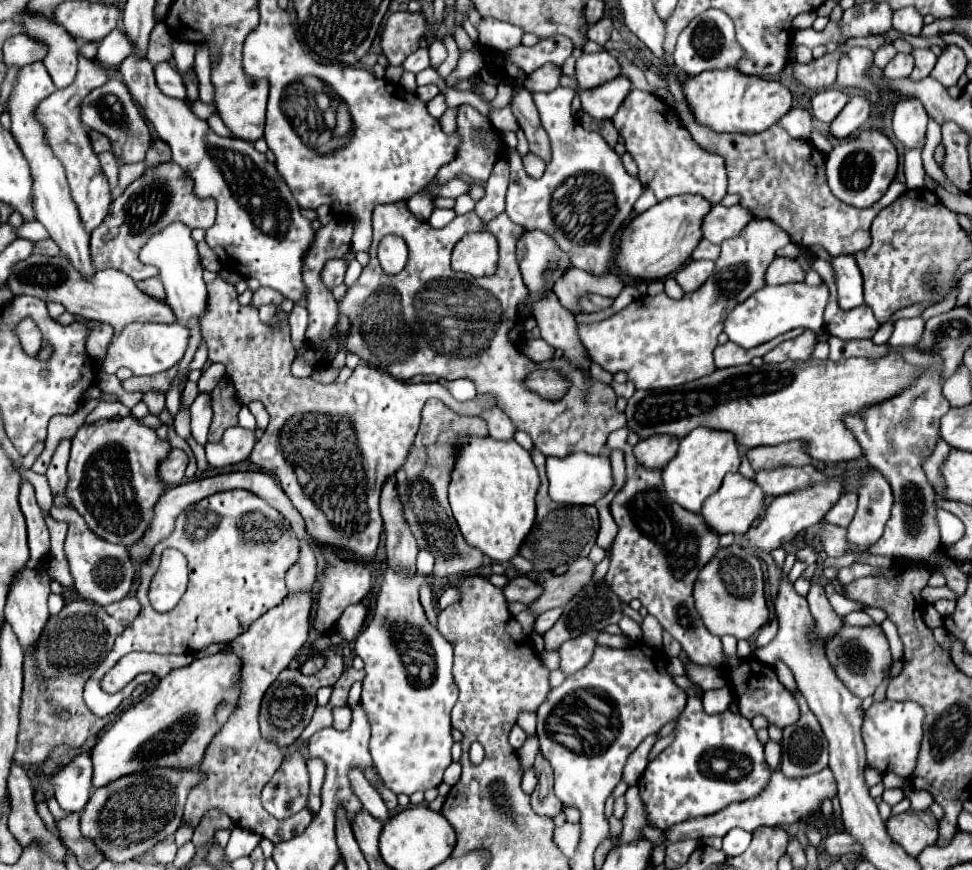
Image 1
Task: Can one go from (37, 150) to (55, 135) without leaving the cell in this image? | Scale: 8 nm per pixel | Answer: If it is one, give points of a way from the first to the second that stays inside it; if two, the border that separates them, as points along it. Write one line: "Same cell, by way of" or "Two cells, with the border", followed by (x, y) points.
Two cells, with the border (48, 97), (44, 98), (35, 107), (34, 116), (43, 126), (43, 137), (45, 137), (51, 153), (63, 164), (66, 178)

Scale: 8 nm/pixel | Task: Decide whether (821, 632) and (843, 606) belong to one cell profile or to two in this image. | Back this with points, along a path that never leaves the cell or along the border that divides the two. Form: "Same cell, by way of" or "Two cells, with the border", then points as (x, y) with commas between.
Two cells, with the border (825, 586), (826, 596), (830, 599), (831, 606), (833, 607), (834, 612), (843, 617)

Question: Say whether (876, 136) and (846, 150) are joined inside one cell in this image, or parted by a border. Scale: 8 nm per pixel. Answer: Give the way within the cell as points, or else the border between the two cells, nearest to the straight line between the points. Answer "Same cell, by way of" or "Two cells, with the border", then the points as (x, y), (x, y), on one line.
Same cell, by way of (861, 144)

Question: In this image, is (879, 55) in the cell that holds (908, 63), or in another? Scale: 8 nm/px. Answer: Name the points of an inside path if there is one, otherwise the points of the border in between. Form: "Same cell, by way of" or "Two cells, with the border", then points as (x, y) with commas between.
Two cells, with the border (883, 69), (888, 65), (888, 62), (897, 53)

